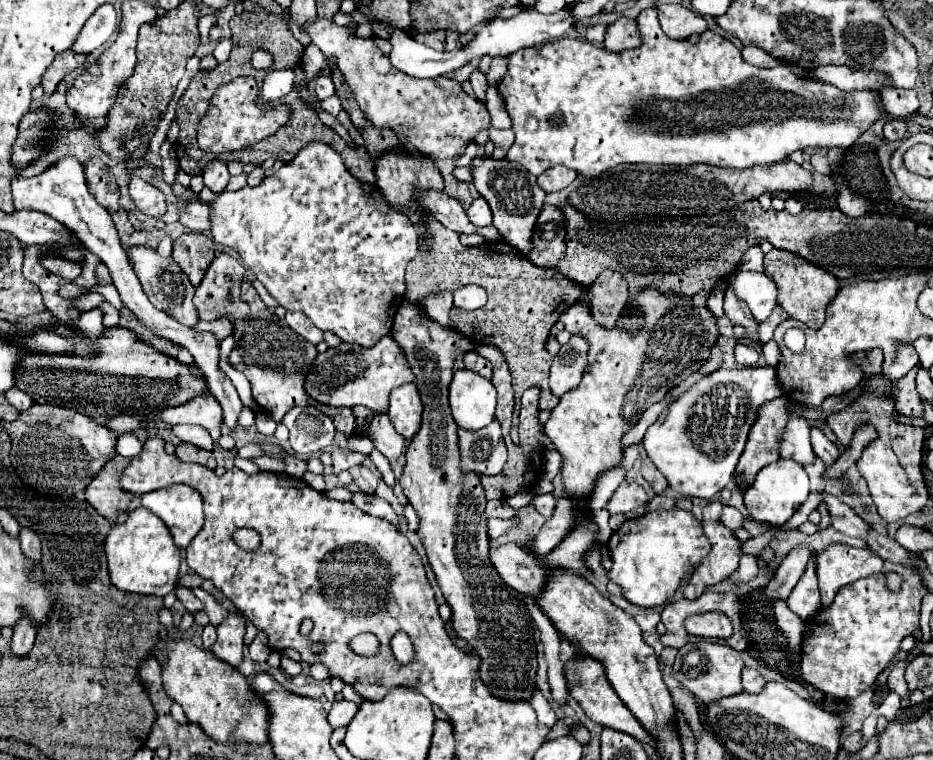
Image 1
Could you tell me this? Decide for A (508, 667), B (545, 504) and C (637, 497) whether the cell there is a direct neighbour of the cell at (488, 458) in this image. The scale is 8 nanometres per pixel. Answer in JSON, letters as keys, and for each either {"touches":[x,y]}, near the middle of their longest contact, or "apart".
{"A":{"touches":[460,458]},"B":"apart","C":"apart"}

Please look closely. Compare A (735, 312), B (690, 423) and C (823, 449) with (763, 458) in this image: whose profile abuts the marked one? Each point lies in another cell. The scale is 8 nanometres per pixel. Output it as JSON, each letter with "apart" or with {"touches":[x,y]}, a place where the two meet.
{"A":"apart","B":{"touches":[748,435]},"C":"apart"}

